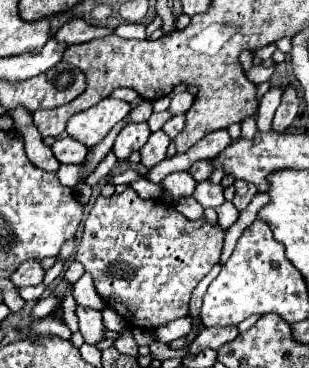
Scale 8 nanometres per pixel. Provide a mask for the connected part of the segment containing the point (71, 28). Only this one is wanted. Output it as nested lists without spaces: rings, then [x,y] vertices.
[[[71,18],[65,26],[61,26],[61,42],[71,46],[71,44],[79,44],[79,42],[107,36],[111,32],[113,32],[113,28],[91,26],[89,22],[85,22],[85,18]]]

